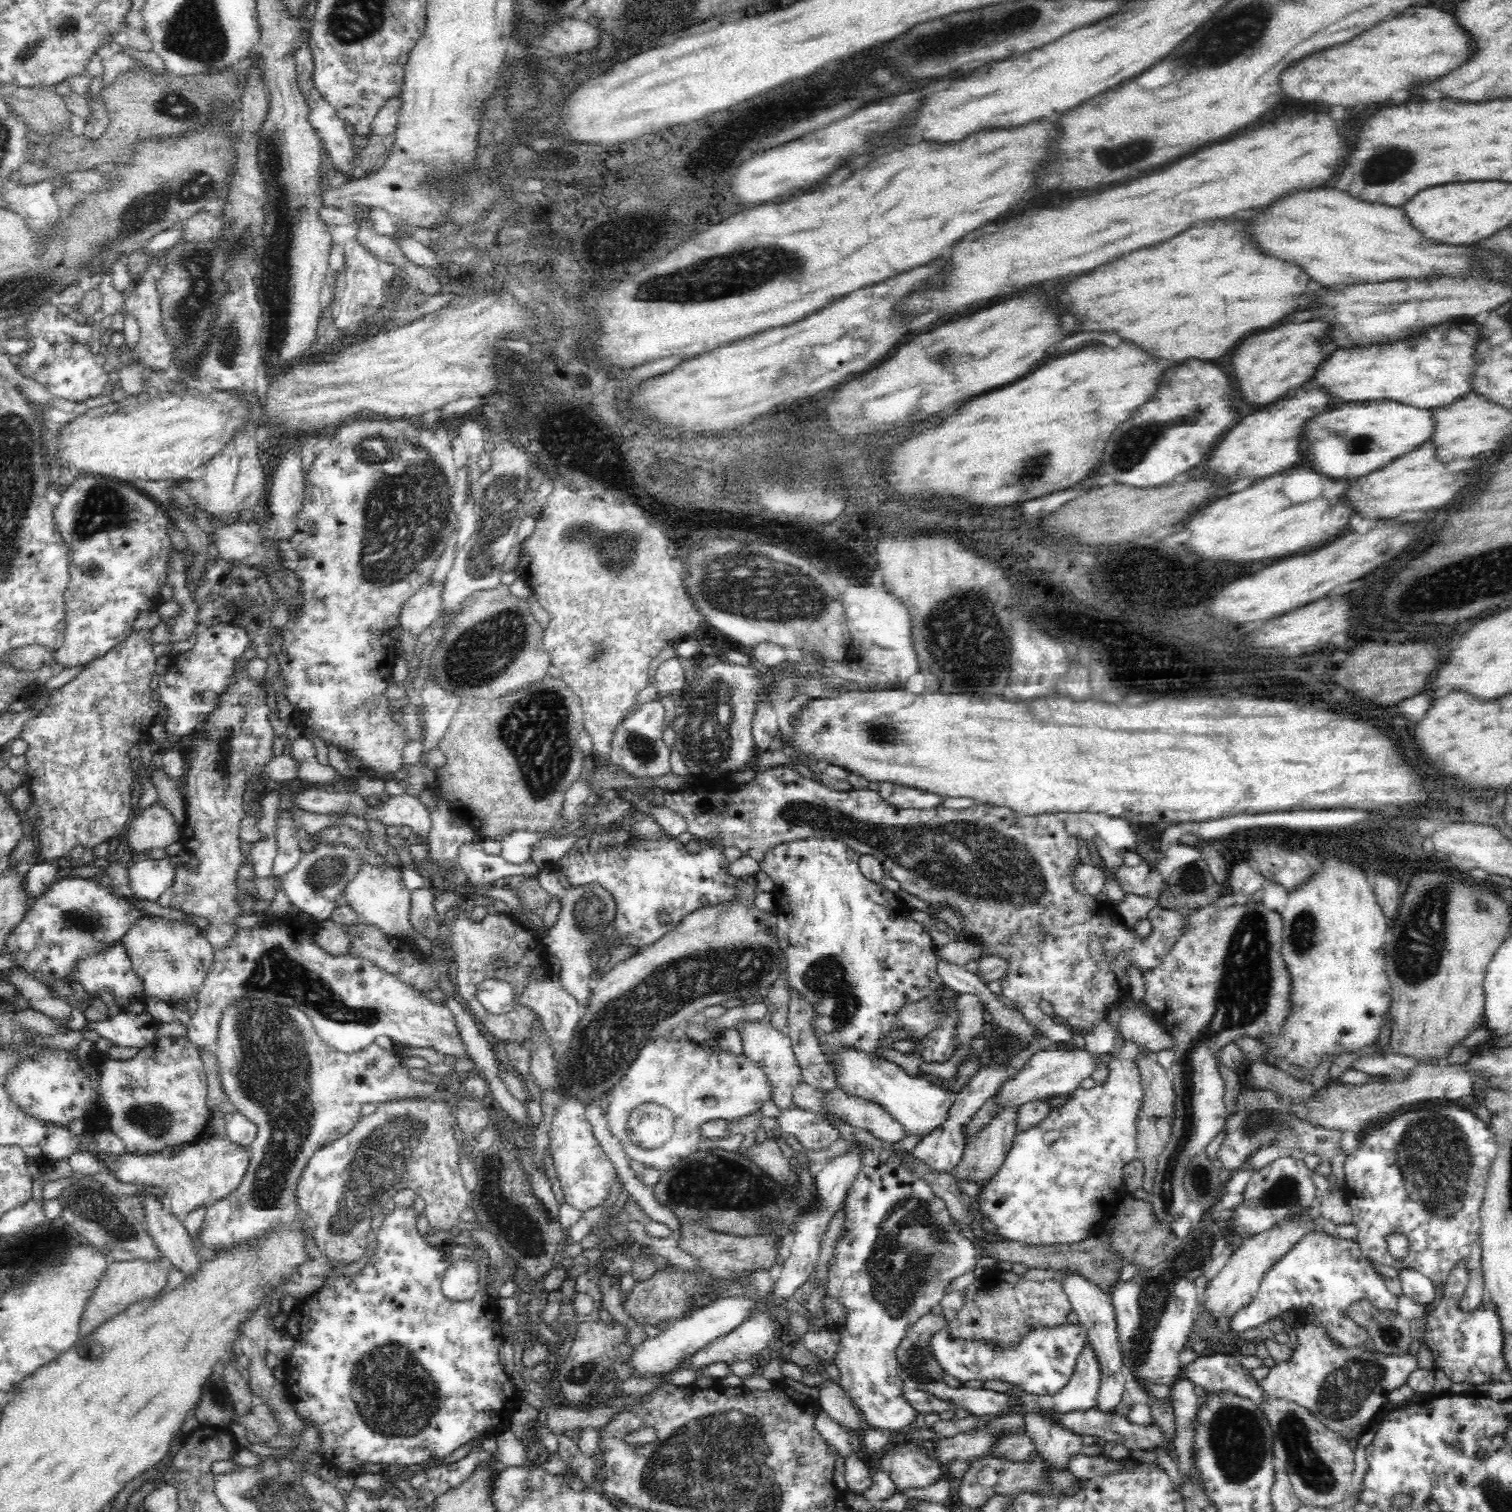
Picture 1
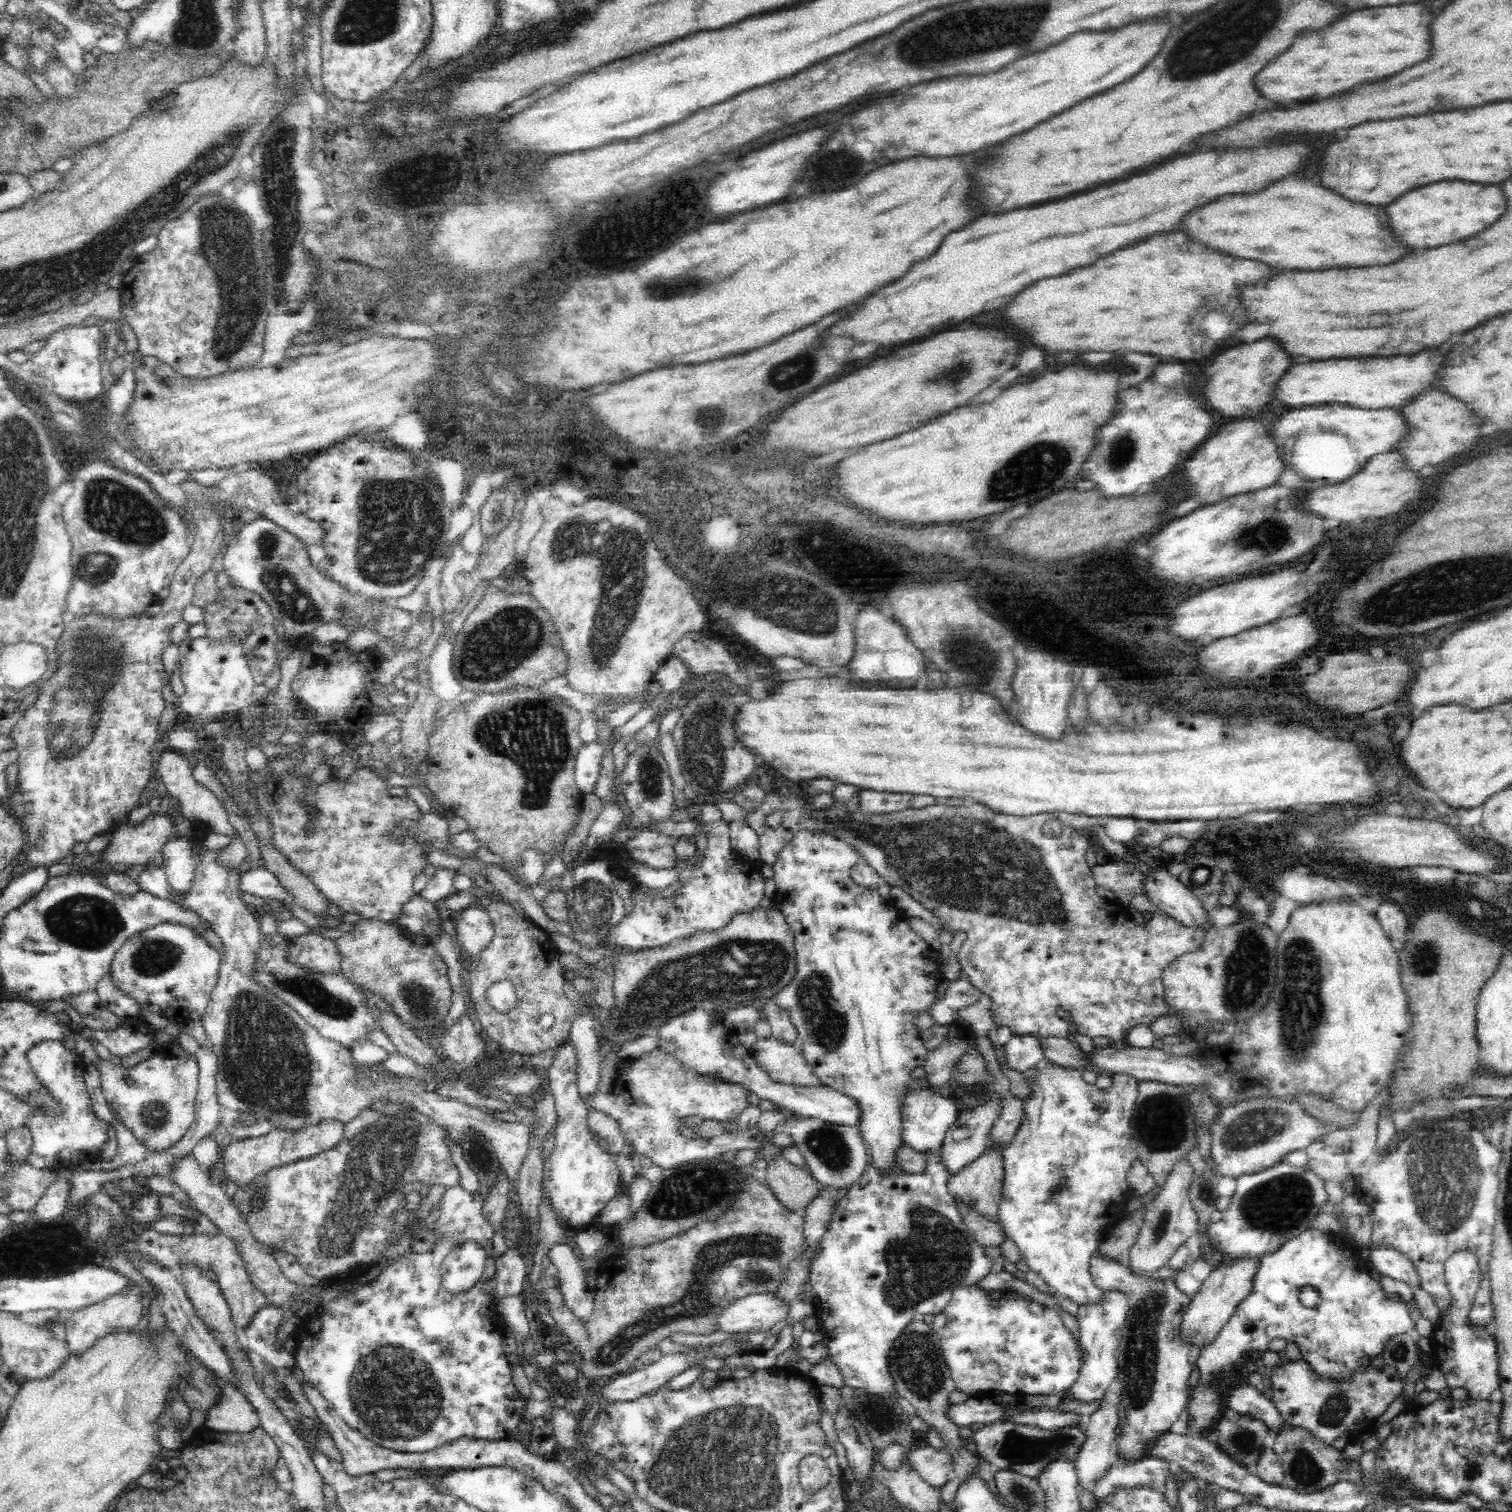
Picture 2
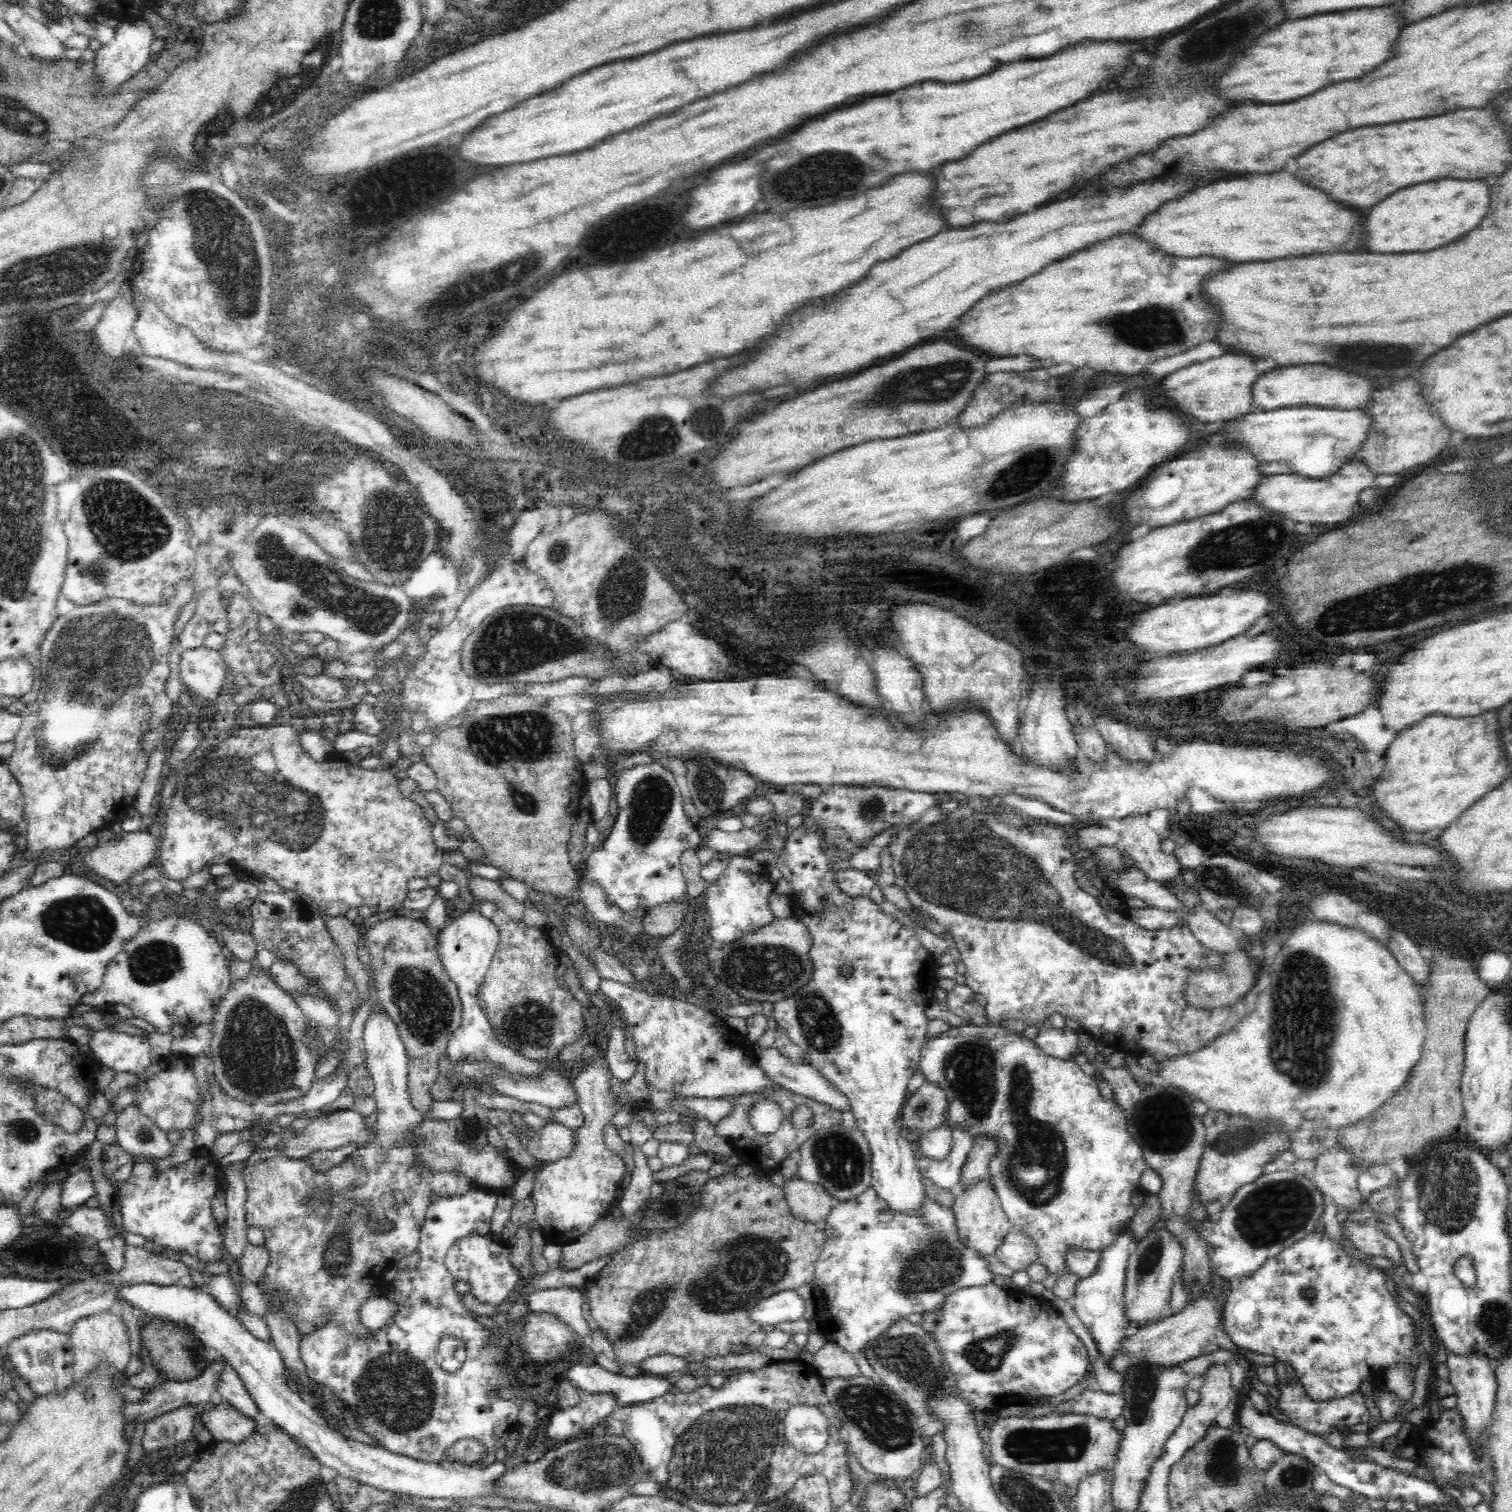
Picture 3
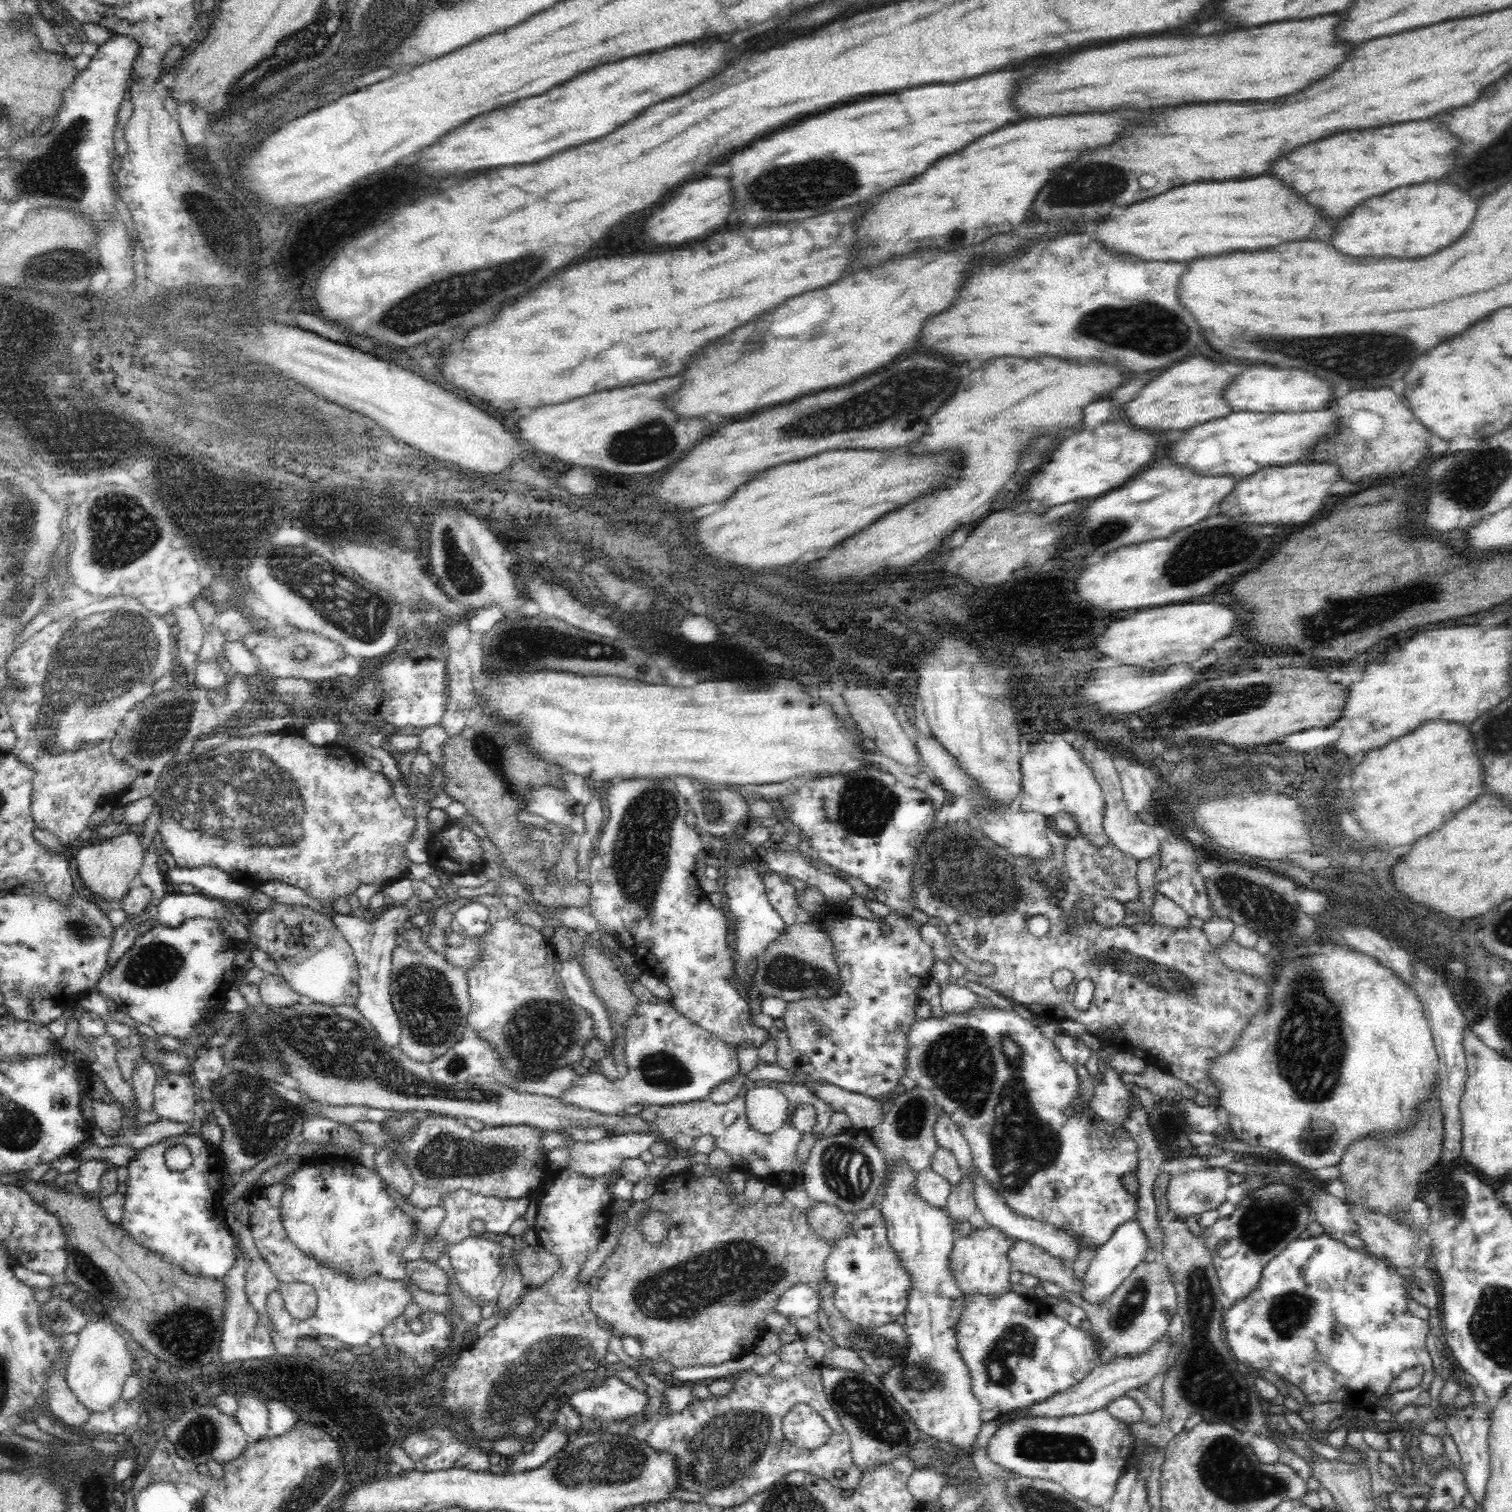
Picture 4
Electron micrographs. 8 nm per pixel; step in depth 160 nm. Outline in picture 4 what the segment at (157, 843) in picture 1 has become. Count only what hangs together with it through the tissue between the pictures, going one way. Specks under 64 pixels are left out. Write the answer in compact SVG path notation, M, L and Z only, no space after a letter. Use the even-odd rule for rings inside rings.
M131 829L107 840L103 844L85 846L74 857L77 870L84 886L98 899L98 902L120 902L130 888L130 882L140 875L144 864L144 850L138 829Z

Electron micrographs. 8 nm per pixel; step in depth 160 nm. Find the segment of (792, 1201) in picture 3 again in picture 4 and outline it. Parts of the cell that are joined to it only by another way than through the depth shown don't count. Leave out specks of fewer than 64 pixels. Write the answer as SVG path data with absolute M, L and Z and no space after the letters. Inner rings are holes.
M813 1203L811 1209L807 1214L810 1227L832 1246L851 1228L850 1221L846 1219L846 1214L836 1206Z

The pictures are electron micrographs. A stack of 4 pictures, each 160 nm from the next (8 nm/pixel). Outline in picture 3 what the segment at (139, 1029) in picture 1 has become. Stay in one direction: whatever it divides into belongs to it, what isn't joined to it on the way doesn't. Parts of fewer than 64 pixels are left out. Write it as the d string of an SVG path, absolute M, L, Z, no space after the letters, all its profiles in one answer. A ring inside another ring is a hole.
M94 1031L89 1046L92 1048L95 1059L100 1065L106 1065L116 1073L130 1073L137 1076L143 1069L152 1064L150 1057L150 1043L146 1036L134 1036L118 1031Z

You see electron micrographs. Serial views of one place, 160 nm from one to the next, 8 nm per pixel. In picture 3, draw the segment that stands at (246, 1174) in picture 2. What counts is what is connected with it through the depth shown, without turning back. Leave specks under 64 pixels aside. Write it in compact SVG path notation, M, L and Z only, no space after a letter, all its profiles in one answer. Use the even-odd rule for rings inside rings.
M340 1109L339 1111L328 1112L310 1123L297 1137L285 1140L283 1156L299 1160L315 1151L334 1151L348 1145L362 1145L363 1142L371 1140L374 1132L374 1126L368 1126L364 1116L356 1110Z

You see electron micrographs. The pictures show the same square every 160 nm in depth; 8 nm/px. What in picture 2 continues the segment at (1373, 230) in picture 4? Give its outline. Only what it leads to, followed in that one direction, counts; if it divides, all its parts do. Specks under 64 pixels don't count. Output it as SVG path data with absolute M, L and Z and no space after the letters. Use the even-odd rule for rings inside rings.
M1438 182L1428 184L1400 196L1386 208L1390 228L1394 228L1394 236L1402 240L1408 248L1436 248L1462 238L1468 238L1476 232L1482 232L1490 224L1494 224L1500 214L1504 214L1506 202L1498 186L1470 184L1470 182Z

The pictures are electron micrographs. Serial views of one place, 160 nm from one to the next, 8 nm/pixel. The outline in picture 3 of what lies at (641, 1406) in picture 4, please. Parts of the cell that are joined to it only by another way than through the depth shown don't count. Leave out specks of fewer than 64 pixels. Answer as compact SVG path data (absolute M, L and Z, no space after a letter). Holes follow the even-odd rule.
M582 1363L572 1366L567 1370L567 1378L580 1391L581 1395L608 1393L608 1395L612 1395L616 1399L616 1406L620 1407L653 1401L655 1398L670 1391L670 1377L652 1374L636 1375L635 1377L617 1375L596 1363L591 1366L583 1365Z

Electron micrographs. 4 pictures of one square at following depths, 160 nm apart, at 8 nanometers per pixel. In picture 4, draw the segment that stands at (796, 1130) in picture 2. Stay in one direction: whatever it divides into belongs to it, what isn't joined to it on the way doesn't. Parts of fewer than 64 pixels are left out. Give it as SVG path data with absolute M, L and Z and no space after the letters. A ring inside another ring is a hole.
M851 1130L817 1140L813 1146L804 1165L801 1182L814 1204L836 1206L846 1214L870 1209L872 1204L877 1203L885 1172L885 1158L869 1132Z

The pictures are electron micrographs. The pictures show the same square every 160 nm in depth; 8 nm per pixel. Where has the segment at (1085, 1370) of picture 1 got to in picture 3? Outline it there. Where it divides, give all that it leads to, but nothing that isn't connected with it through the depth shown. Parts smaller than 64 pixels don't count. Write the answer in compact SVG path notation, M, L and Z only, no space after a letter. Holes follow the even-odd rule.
M1126 1230L1114 1240L1114 1243L1101 1250L1096 1270L1090 1276L1078 1280L1075 1296L1071 1301L1077 1316L1092 1334L1097 1350L1106 1360L1116 1354L1116 1350L1120 1348L1120 1342L1127 1336L1128 1321L1124 1317L1125 1303L1123 1300L1125 1274L1130 1255L1134 1252L1136 1244L1138 1244L1136 1237L1130 1230Z

